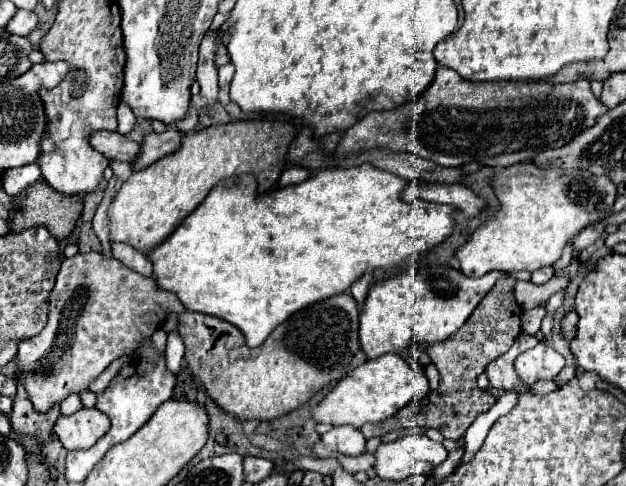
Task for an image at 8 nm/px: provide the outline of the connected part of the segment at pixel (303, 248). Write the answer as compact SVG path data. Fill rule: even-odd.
M361 164L355 168L329 168L329 170L321 170L315 176L307 178L301 184L295 186L287 186L287 188L275 188L271 192L259 194L257 192L257 180L251 174L243 174L231 180L223 180L219 182L209 194L207 198L179 224L179 228L173 230L171 236L167 236L167 240L163 240L163 244L155 246L151 252L147 252L147 260L153 264L153 280L157 284L157 288L169 290L173 294L177 294L177 298L181 300L181 304L191 310L191 312L201 312L201 314L211 314L217 316L221 320L231 322L233 326L237 326L245 338L249 346L261 346L265 342L265 338L283 322L287 320L291 314L295 314L297 310L307 308L309 304L315 304L319 300L325 300L329 296L341 294L341 292L349 292L351 284L361 278L365 272L373 272L375 268L391 268L391 266L403 266L408 259L418 259L421 255L426 254L429 248L433 248L435 244L443 242L451 232L453 232L453 206L447 204L433 204L433 202L425 202L425 200L417 200L413 204L407 204L405 200L399 200L403 190L407 188L407 180L379 170L371 164Z

